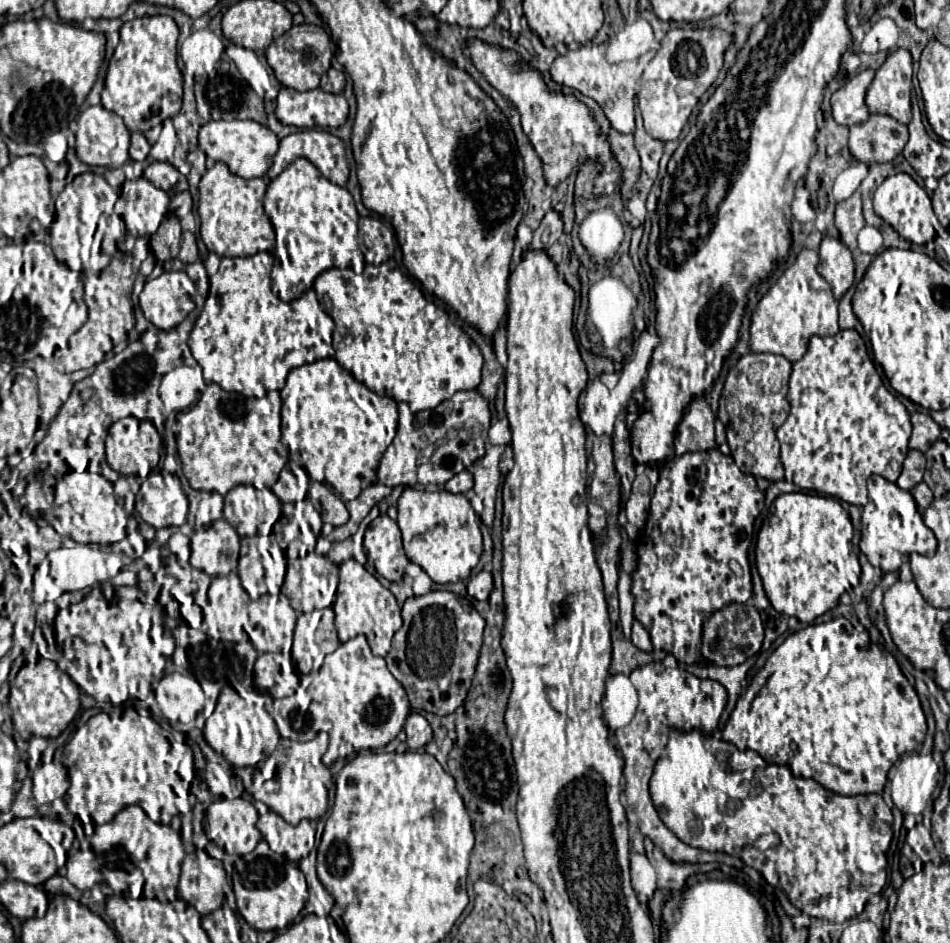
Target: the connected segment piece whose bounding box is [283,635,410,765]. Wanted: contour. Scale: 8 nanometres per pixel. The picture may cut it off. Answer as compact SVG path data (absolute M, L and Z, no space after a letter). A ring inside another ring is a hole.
M356 635L354 639L350 639L350 641L346 641L346 643L342 643L342 645L340 645L340 647L338 647L338 649L336 649L336 651L334 651L332 655L328 655L328 663L326 663L326 659L324 659L324 665L322 665L322 667L320 667L320 669L316 673L301 675L300 685L298 686L296 692L292 696L284 697L283 699L284 699L284 739L298 739L298 733L302 731L302 733L306 733L306 741L311 741L312 739L308 739L308 731L310 731L312 727L314 727L314 733L316 733L316 735L318 735L318 733L320 732L328 733L328 737L329 737L328 751L326 751L326 753L324 753L324 757L322 757L322 761L324 761L326 765L332 765L332 763L334 763L336 759L346 759L346 757L352 757L352 755L356 755L356 753L358 753L358 751L362 751L362 749L380 749L380 747L384 747L386 743L390 743L390 741L392 741L392 739L394 739L394 737L396 737L396 735L400 733L400 729L402 729L402 725L404 725L404 721L406 721L406 717L408 717L408 713L410 713L410 703L408 703L408 699L406 699L406 693L404 693L404 689L402 689L402 685L400 685L400 683L398 683L398 681L394 679L394 675L392 675L392 673L388 671L388 667L386 667L386 661L384 661L382 657L376 657L376 655L372 655L372 651L370 651L370 647L368 647L368 641L366 641L366 635ZM309 706L310 706L310 711L312 711L312 727L310 727L310 725L306 725L306 719L308 719Z

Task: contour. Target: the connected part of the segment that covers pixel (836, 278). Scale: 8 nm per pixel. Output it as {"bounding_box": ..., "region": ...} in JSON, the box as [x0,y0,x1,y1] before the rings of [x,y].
{"bounding_box":[818,237,854,299],"region":[[[824,237],[820,245],[818,273],[830,283],[834,297],[840,299],[854,281],[854,261],[852,253],[840,239]]]}

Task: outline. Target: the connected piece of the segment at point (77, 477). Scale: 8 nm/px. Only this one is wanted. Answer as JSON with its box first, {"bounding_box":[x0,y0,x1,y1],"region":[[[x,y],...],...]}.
{"bounding_box":[54,471,126,545],"region":[[[70,471],[56,485],[62,487],[62,495],[54,499],[54,515],[60,519],[64,535],[72,537],[76,543],[96,543],[96,545],[112,545],[126,535],[112,535],[116,525],[116,499],[112,491],[112,483],[96,473],[76,473]]]}

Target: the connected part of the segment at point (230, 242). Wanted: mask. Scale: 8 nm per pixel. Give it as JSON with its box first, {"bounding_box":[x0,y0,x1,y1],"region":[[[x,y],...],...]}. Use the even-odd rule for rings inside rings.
{"bounding_box":[200,163,274,257],"region":[[[216,163],[200,179],[200,237],[208,251],[220,257],[248,257],[258,251],[274,249],[274,227],[264,213],[262,197],[266,183],[262,179],[242,179],[230,173],[226,163]]]}

